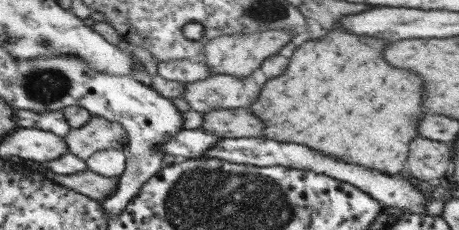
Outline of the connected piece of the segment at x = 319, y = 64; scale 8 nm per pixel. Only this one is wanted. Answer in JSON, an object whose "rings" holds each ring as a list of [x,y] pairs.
{"rings":[[[342,28],[328,32],[326,38],[322,40],[305,41],[289,58],[285,73],[269,78],[261,87],[256,100],[248,107],[266,126],[264,132],[261,132],[262,138],[304,144],[312,150],[320,150],[344,162],[386,174],[402,173],[407,165],[408,144],[418,136],[416,124],[424,116],[422,80],[414,72],[396,70],[388,66],[382,56],[386,44],[388,44],[386,40],[370,36],[354,36]]]}

